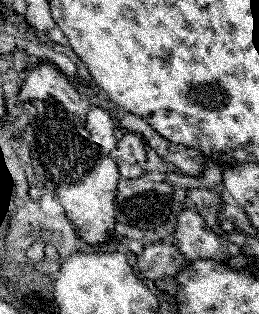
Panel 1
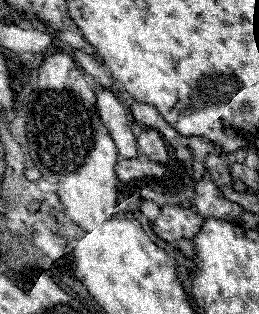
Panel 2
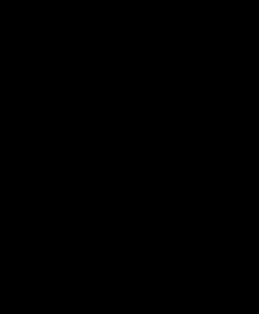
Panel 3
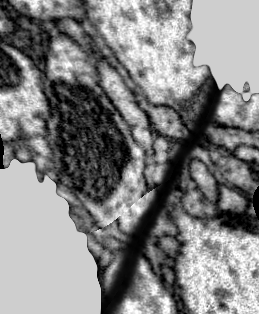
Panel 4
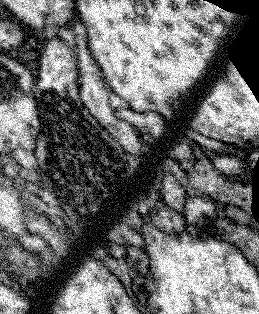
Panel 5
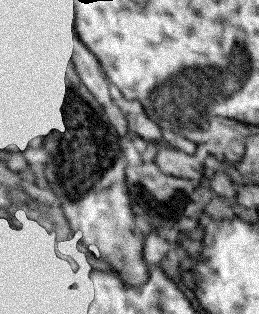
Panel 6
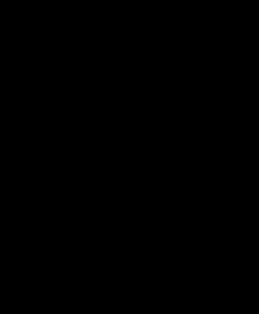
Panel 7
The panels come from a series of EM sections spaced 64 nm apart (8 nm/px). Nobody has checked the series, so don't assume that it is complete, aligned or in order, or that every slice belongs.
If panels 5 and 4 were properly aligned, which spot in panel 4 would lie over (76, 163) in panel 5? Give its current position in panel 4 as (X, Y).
(91, 149)

